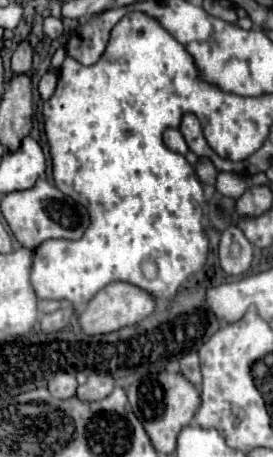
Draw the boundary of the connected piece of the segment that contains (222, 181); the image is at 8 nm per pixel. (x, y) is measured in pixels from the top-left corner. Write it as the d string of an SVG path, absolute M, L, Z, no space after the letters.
M220 172L216 178L216 190L230 198L240 198L246 192L246 182L234 172Z

